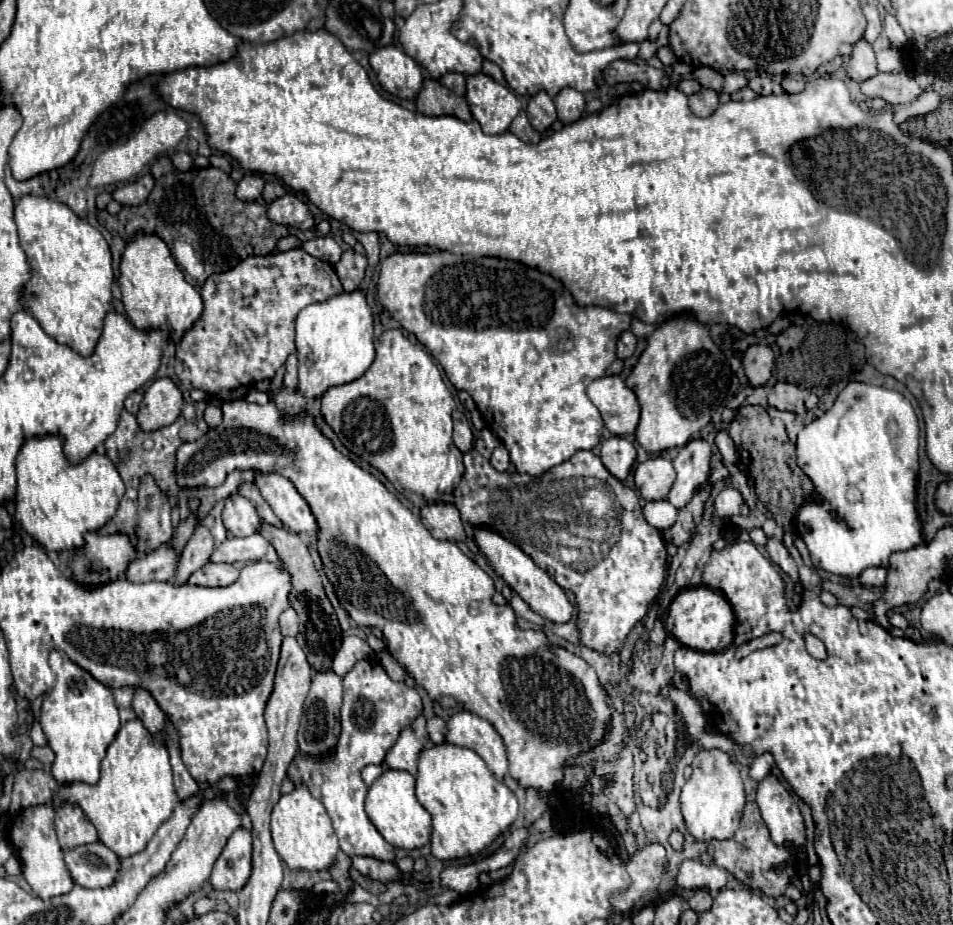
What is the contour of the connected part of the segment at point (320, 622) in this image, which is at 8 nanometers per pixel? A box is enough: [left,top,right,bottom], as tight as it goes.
[258,523,342,671]

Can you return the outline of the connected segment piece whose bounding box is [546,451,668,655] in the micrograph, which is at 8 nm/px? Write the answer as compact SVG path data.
M578 451L570 461L564 461L556 469L550 469L548 479L566 479L566 477L596 477L606 481L614 495L618 497L624 511L624 527L620 533L620 541L608 551L608 555L592 569L580 573L564 563L552 563L554 581L560 587L566 587L574 593L578 607L576 627L580 631L580 645L598 651L600 655L614 655L622 649L632 627L644 619L648 605L658 597L664 579L666 579L666 547L660 531L646 523L642 515L640 501L636 491L622 485L616 477L612 477L606 467L600 463L600 457L592 451Z

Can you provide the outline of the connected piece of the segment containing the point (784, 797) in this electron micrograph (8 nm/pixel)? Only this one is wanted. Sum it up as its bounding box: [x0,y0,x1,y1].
[756,773,804,847]

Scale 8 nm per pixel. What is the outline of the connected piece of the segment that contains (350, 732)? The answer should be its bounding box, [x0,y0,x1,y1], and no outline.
[288,659,422,861]

